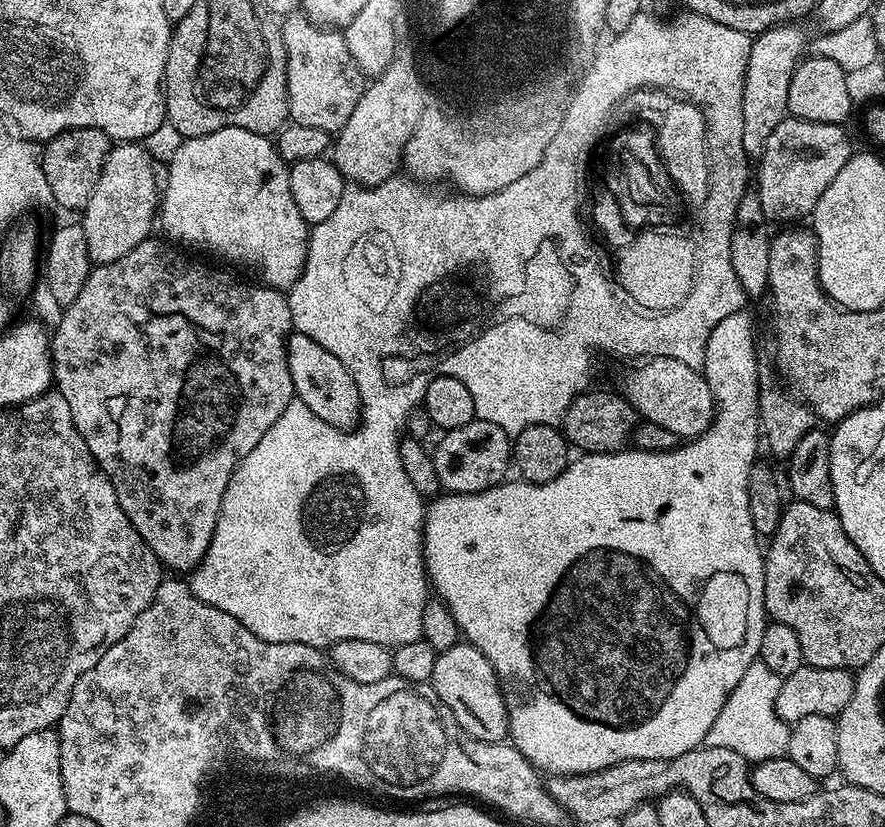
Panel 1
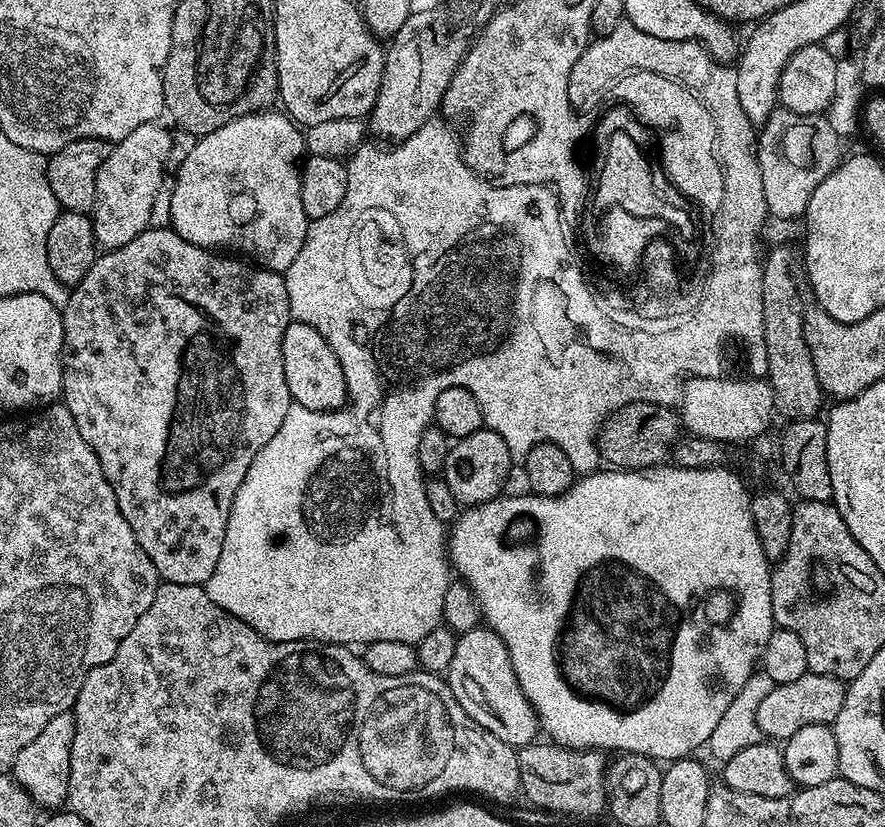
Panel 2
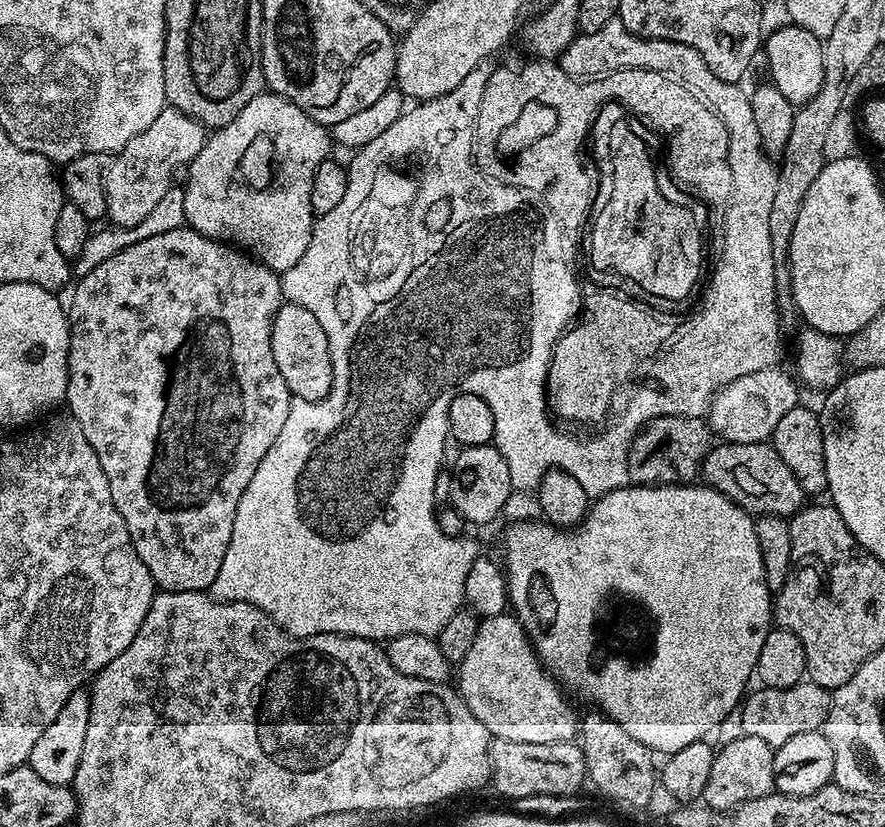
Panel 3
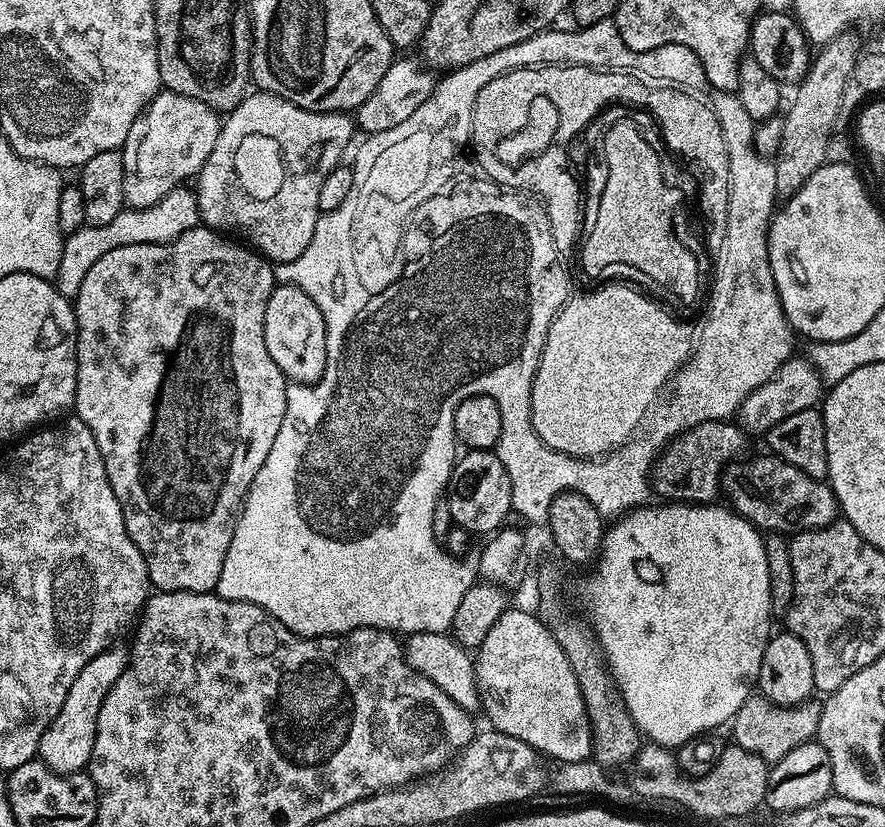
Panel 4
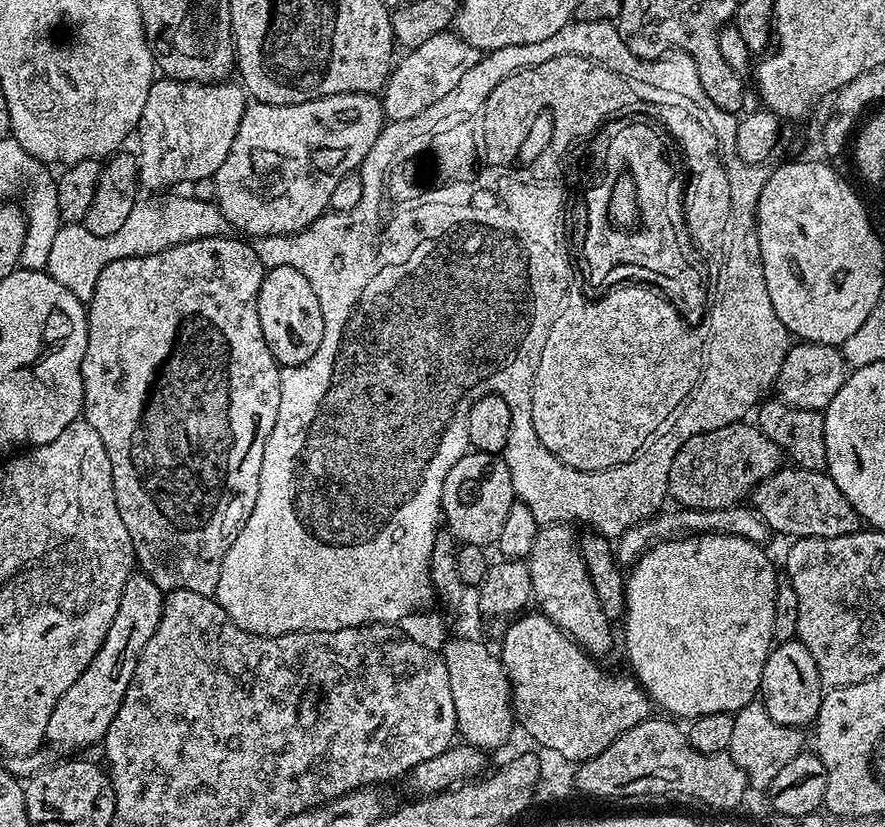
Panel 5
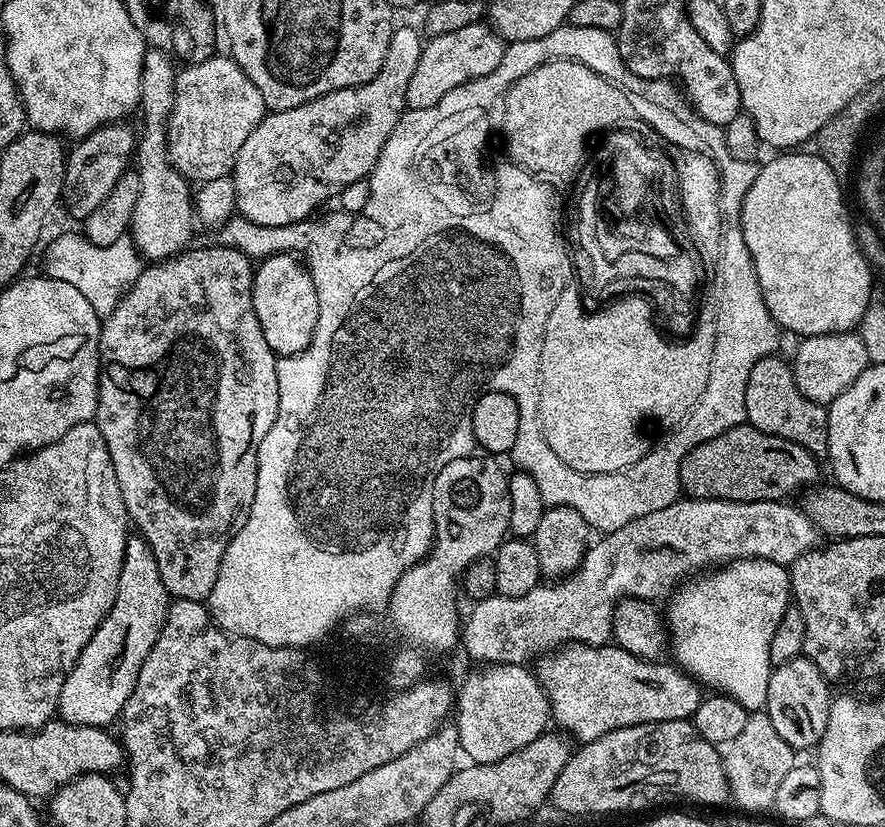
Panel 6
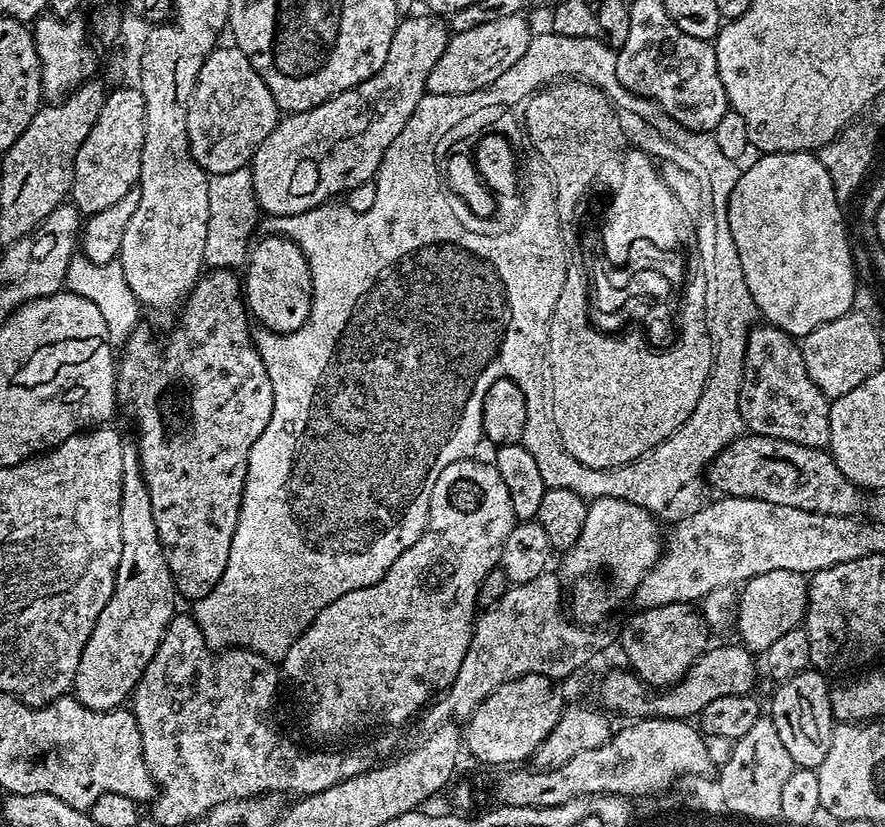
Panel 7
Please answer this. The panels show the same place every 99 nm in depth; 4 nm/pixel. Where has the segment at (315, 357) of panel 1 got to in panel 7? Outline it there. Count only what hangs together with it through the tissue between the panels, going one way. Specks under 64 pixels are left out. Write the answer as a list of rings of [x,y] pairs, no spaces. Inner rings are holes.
[[[265,235],[257,240],[247,253],[246,267],[242,272],[244,302],[251,319],[269,332],[298,330],[306,322],[312,305],[311,270],[307,259],[288,237]]]

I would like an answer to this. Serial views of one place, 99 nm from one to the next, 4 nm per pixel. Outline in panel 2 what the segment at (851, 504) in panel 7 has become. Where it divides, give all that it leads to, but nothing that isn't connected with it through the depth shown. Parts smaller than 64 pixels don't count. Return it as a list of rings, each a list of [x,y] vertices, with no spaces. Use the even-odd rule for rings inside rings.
[[[643,400],[622,406],[613,412],[600,425],[596,444],[600,447],[600,459],[605,465],[616,470],[631,470],[633,468],[654,468],[663,465],[672,455],[672,448],[682,435],[682,420],[679,415],[672,413],[673,409],[666,404],[651,404]]]

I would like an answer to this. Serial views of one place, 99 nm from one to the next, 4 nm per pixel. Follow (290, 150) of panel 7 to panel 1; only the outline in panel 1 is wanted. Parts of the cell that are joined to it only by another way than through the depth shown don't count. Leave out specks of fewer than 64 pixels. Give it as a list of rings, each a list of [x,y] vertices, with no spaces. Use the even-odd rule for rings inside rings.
[[[223,128],[222,130],[214,130],[214,134],[189,136],[183,141],[180,148],[178,148],[178,152],[175,154],[173,160],[166,164],[166,190],[158,200],[159,227],[161,224],[165,232],[163,235],[177,245],[185,246],[184,244],[189,244],[192,248],[201,248],[202,251],[213,252],[216,256],[225,256],[226,259],[233,260],[234,263],[241,264],[244,268],[253,268],[261,276],[257,277],[267,287],[289,290],[298,282],[299,276],[303,272],[303,266],[307,262],[310,233],[310,225],[302,218],[302,214],[298,214],[298,206],[294,206],[294,194],[290,194],[289,167],[289,161],[284,159],[281,149],[269,137],[262,134],[254,134],[250,130]]]

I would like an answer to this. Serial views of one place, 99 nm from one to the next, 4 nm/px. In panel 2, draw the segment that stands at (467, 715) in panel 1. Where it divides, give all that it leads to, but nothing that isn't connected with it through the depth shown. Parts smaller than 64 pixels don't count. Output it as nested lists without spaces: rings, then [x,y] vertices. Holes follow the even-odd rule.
[[[477,626],[469,632],[459,633],[454,646],[454,658],[450,661],[446,679],[454,698],[458,698],[458,706],[462,706],[462,710],[466,710],[466,714],[470,714],[470,718],[474,718],[478,726],[490,730],[494,738],[502,738],[502,742],[513,746],[530,744],[537,739],[536,711],[530,706],[526,694],[522,694],[522,686],[518,686],[518,678],[514,674],[514,666],[506,650],[506,642],[502,642],[502,638],[498,638],[498,634],[492,628]]]

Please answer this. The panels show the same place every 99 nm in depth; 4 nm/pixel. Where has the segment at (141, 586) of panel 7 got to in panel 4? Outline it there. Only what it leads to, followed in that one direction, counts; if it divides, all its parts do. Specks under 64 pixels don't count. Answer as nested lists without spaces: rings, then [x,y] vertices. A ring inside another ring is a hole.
[[[117,642],[86,662],[86,666],[82,666],[82,674],[74,678],[74,686],[70,686],[66,702],[62,702],[62,710],[58,710],[58,718],[54,718],[46,734],[42,734],[38,758],[50,770],[70,774],[87,769],[88,759],[94,750],[94,734],[98,730],[98,712],[102,710],[102,702],[106,702],[106,694],[110,694],[114,682],[118,682],[122,670],[126,670],[128,665],[129,649],[122,645]]]

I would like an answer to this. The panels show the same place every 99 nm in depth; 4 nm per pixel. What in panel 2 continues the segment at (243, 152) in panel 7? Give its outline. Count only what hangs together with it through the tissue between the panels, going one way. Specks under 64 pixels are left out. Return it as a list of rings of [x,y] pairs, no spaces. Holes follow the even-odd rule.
[[[153,122],[130,130],[126,138],[111,145],[107,158],[102,162],[96,179],[96,206],[90,215],[97,245],[101,249],[126,246],[150,226],[151,210],[158,186],[166,175],[168,151],[173,133],[163,128],[163,123]]]

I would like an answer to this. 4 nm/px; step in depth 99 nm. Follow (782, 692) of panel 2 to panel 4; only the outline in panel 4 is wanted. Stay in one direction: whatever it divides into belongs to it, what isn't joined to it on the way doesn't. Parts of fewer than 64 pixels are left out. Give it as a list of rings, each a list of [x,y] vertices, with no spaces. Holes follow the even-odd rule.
[[[753,694],[736,711],[736,717],[730,722],[735,747],[750,750],[750,754],[758,754],[768,765],[774,765],[790,750],[809,743],[815,737],[820,721],[821,701],[816,698],[803,700],[794,706],[778,706],[770,702],[765,696]]]

